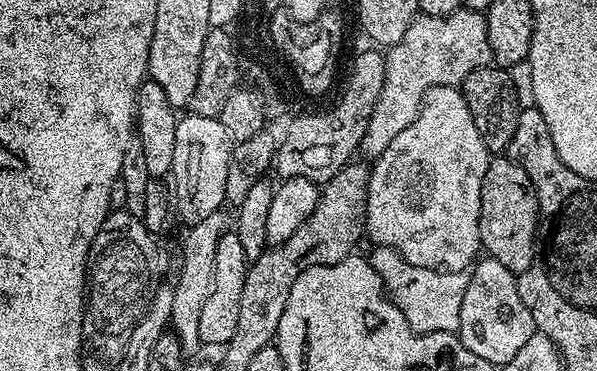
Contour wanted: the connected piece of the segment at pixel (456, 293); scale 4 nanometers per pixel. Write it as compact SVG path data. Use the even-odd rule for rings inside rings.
M376 245L371 249L373 251L366 255L368 263L384 282L388 298L394 305L398 305L412 331L417 331L420 335L439 335L441 331L459 332L462 293L466 293L468 284L465 272L422 269L418 265L410 265L410 261L389 247Z

